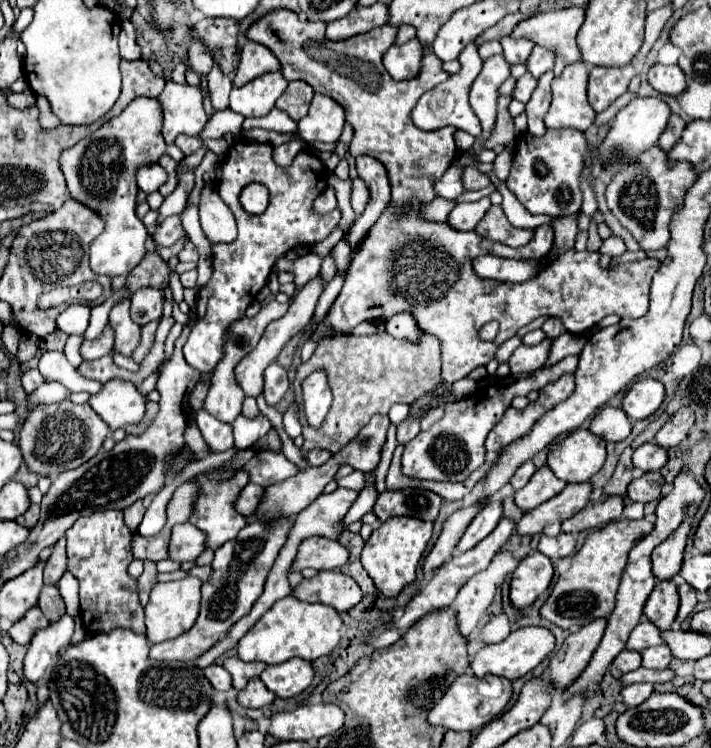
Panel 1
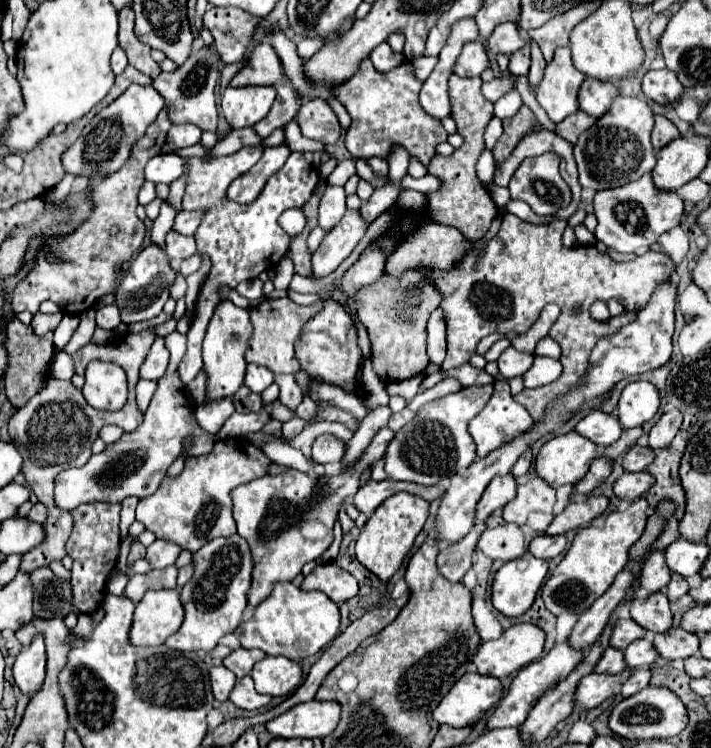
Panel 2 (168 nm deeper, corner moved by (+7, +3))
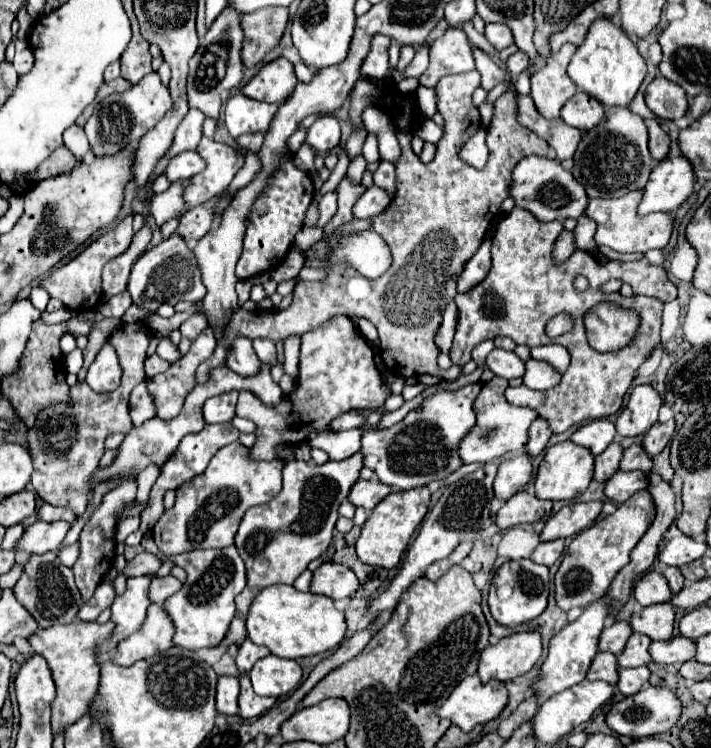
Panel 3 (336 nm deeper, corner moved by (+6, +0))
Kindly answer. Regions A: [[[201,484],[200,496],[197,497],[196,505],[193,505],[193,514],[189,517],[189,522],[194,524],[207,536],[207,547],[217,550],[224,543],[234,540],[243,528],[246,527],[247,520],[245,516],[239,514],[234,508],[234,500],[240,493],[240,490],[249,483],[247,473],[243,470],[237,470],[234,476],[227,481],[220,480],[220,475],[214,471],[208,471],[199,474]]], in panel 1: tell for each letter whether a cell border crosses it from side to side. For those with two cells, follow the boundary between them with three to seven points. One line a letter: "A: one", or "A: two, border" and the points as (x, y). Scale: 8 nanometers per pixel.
A: one

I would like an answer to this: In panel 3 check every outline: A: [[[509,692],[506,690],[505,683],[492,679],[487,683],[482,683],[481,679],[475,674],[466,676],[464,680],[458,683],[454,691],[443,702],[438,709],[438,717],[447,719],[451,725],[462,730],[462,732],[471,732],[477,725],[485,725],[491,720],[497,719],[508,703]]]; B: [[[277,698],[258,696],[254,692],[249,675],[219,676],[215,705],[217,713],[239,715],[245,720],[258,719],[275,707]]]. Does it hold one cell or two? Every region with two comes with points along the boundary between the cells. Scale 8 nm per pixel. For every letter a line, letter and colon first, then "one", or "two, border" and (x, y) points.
A: one
B: two, border (239, 678), (237, 696), (238, 714)

